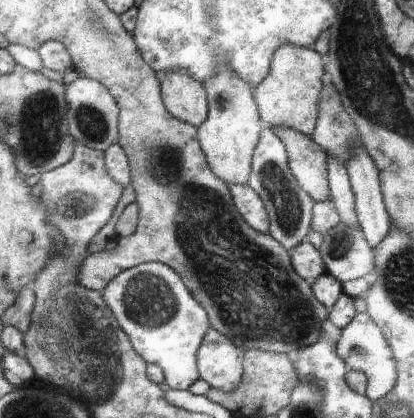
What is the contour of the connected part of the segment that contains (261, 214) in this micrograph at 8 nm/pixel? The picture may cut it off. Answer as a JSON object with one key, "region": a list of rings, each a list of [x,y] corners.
{"region":[[[235,183],[230,185],[229,193],[232,196],[233,205],[253,230],[266,235],[269,230],[270,220],[268,211],[264,207],[264,202],[260,195],[247,183]]]}

